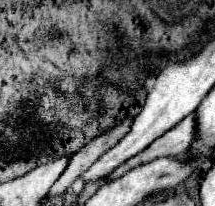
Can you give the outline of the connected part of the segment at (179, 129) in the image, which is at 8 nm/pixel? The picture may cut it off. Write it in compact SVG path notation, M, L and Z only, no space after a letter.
M190 114L180 124L176 124L172 130L168 130L158 140L154 140L142 154L130 158L120 168L116 168L116 172L112 172L110 178L114 180L114 178L122 176L126 170L130 170L142 162L150 162L154 158L160 158L160 156L184 154L192 146L192 142L196 142L196 138L198 138L196 136L196 114Z

